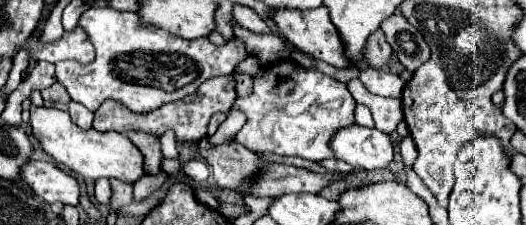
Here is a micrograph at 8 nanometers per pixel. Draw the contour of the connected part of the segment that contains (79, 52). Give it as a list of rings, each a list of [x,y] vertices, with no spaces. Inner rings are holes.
[[[75,26],[71,32],[65,32],[59,40],[43,44],[41,42],[41,28],[35,28],[35,32],[27,38],[27,42],[21,46],[23,50],[29,52],[31,58],[35,60],[45,60],[45,62],[61,62],[61,60],[77,60],[81,64],[89,64],[95,60],[93,44],[87,38],[87,32],[81,26]]]

